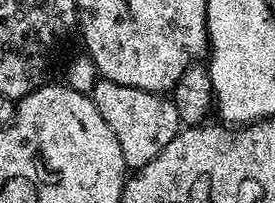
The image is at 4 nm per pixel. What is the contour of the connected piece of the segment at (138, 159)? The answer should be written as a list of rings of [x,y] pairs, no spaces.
[[[100,79],[90,96],[110,131],[114,131],[118,147],[122,147],[122,159],[129,170],[146,167],[146,163],[150,163],[150,159],[154,159],[154,155],[158,155],[158,151],[162,151],[162,147],[166,147],[166,143],[170,143],[182,128],[174,103],[159,93],[138,91],[138,87],[122,87],[122,83]]]

